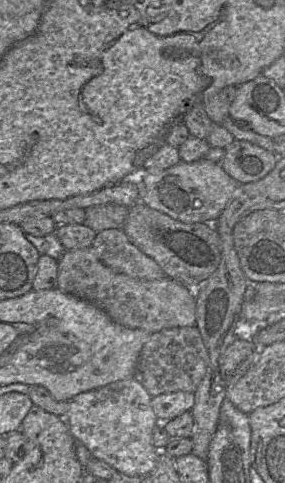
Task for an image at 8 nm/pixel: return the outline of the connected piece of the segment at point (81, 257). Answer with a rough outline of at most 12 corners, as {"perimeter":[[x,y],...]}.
{"perimeter":[[88,248],[58,260],[57,288],[153,334],[196,324],[193,289],[141,280]]}

